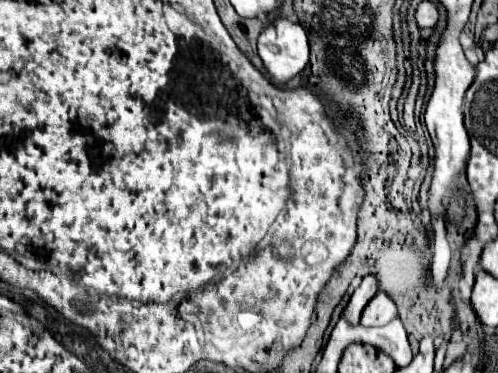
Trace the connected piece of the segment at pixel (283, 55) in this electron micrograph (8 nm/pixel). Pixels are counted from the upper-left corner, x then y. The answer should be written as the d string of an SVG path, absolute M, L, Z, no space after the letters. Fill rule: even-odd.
M276 17L258 37L258 55L274 83L284 83L308 65L308 37L298 21Z

